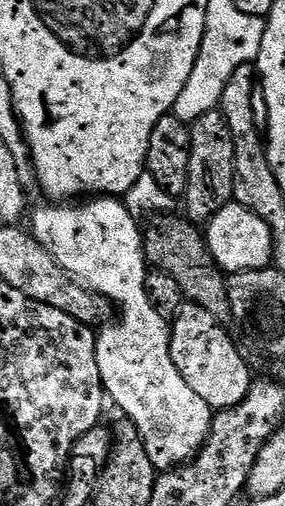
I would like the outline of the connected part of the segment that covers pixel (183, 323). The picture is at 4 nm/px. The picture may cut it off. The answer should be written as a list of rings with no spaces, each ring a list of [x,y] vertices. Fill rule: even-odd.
[[[190,304],[180,308],[171,326],[171,355],[177,372],[185,376],[185,384],[189,384],[189,388],[193,388],[193,392],[197,392],[197,396],[201,396],[201,400],[215,412],[241,404],[241,400],[249,396],[253,381],[242,352],[235,347],[223,326],[226,325],[205,312],[205,308]]]

